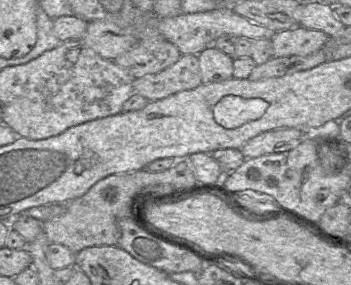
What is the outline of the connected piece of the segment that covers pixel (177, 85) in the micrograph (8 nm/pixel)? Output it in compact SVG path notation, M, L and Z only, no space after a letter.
M182 55L170 67L156 74L133 80L133 93L157 101L179 92L192 90L201 82L197 55Z

